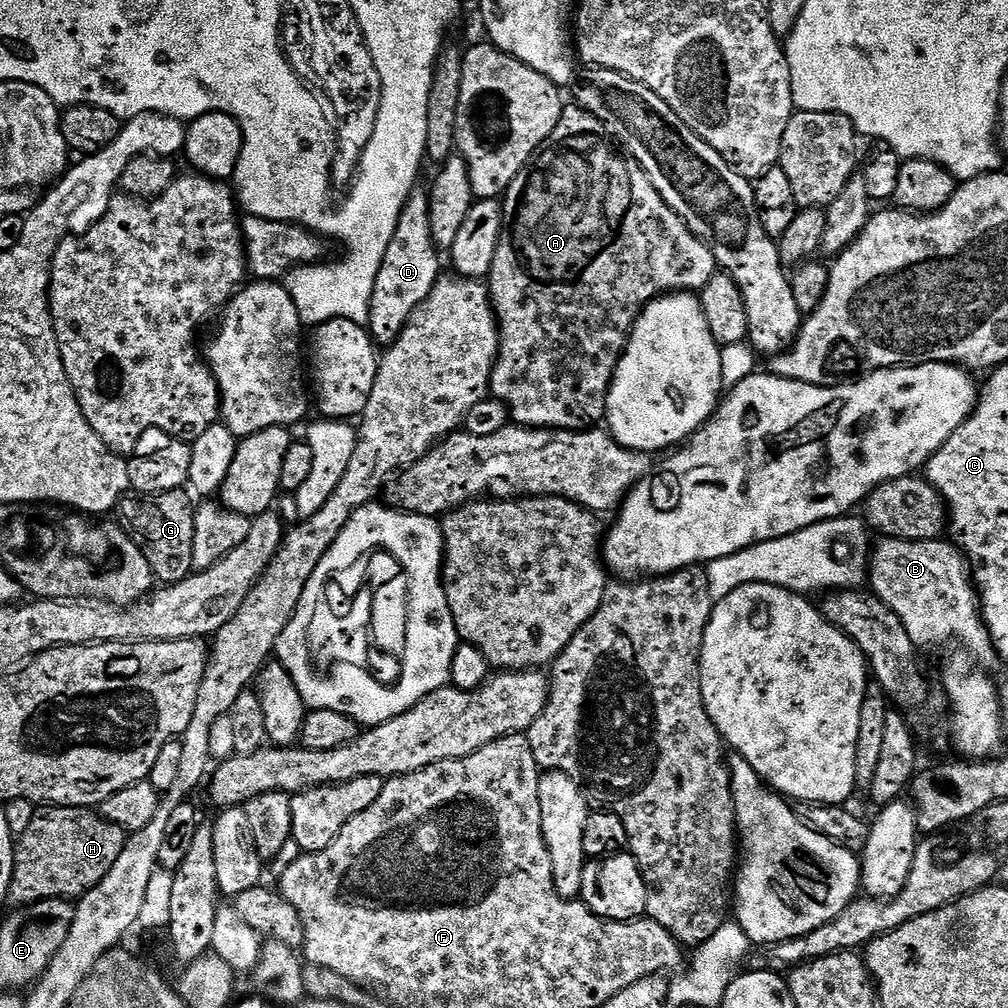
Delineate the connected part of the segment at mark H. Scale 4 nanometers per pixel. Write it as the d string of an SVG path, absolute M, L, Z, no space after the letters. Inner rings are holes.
M44 806L36 811L32 824L26 826L26 830L15 841L14 847L14 866L12 867L12 885L8 888L8 895L11 903L16 906L31 906L37 900L63 900L65 898L79 898L86 895L94 886L98 886L98 882L102 882L102 878L106 878L106 874L110 874L110 866L114 866L114 862L118 862L118 854L122 854L126 832L118 825L109 824L107 820L101 818L95 811L87 808L66 808L63 806Z

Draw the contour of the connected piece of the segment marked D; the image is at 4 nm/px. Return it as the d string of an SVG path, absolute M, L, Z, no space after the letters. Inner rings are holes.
M416 190L408 197L408 203L402 210L398 226L387 244L388 249L383 249L382 266L374 282L374 294L367 322L373 341L380 346L393 344L400 337L400 331L408 325L408 320L416 313L417 306L431 294L436 281L442 275L441 253L430 234L430 206L427 191Z

